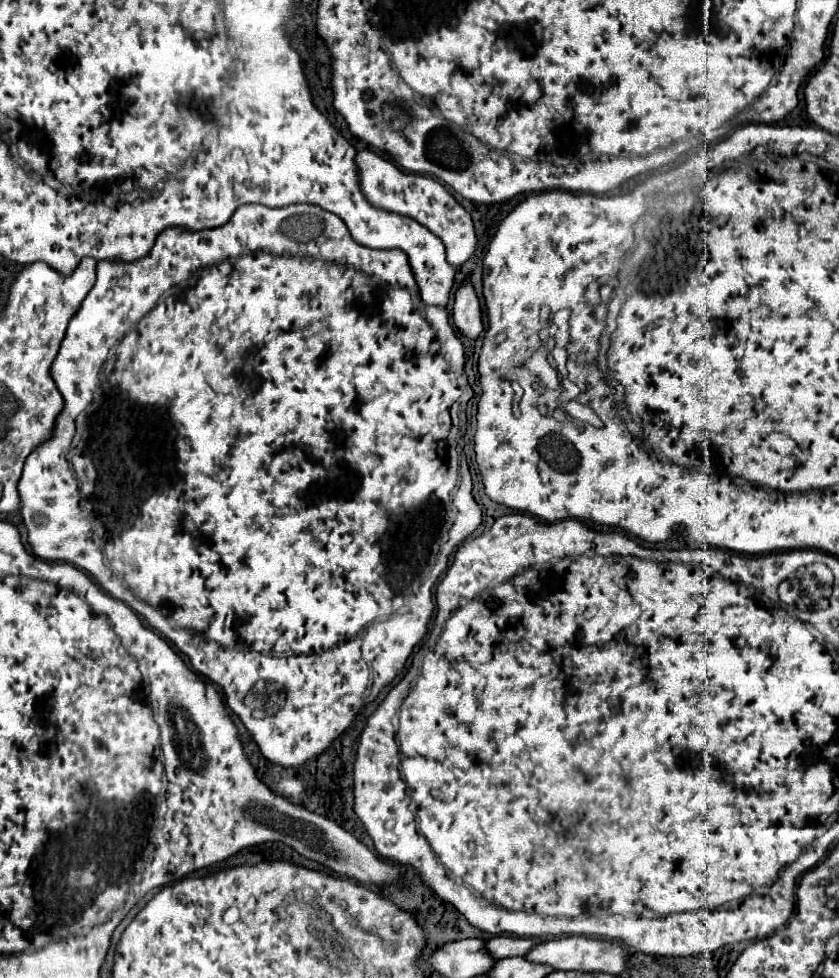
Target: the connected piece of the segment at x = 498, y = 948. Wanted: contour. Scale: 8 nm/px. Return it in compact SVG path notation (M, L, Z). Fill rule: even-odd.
M491 937L487 941L487 949L495 959L505 959L505 957L517 957L517 955L527 955L533 945L543 943L543 939L523 939L523 937Z

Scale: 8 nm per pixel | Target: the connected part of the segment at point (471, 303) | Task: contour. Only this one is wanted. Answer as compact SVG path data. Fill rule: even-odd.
M463 281L459 285L459 289L455 291L453 323L469 339L477 339L477 335L483 331L481 305L479 305L475 289L473 289L473 285L469 281Z

